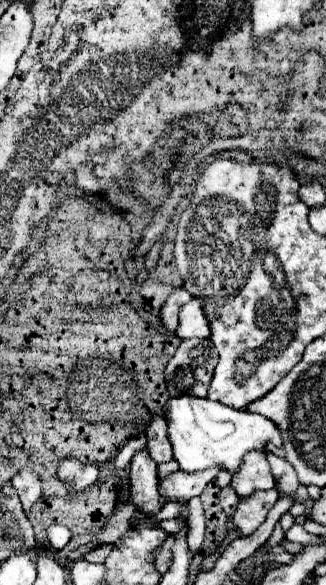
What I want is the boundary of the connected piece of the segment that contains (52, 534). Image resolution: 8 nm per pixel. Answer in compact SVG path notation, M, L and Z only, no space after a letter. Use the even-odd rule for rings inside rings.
M51 526L49 532L47 532L47 542L53 546L53 548L65 548L67 542L71 540L71 534L65 526Z

